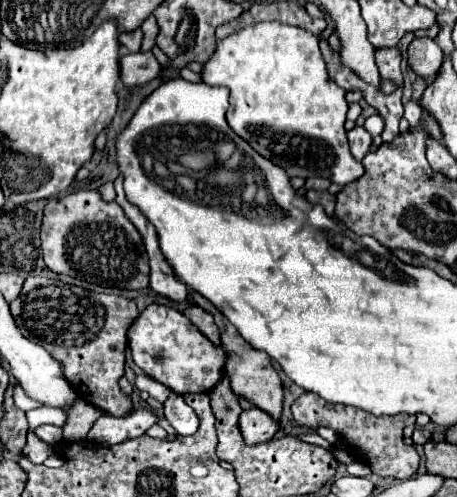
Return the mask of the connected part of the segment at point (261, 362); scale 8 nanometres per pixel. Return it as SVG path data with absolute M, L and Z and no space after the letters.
M192 294L194 296L194 304L202 306L206 312L210 312L214 316L214 322L220 326L220 336L222 336L222 348L226 352L226 374L230 376L230 384L234 388L234 392L242 398L248 398L254 402L254 406L266 410L268 414L272 414L272 418L280 418L282 412L282 384L280 378L276 374L276 370L270 364L270 358L266 354L262 354L260 350L254 350L240 334L238 330L218 312L214 310L214 306L210 306L200 294Z

